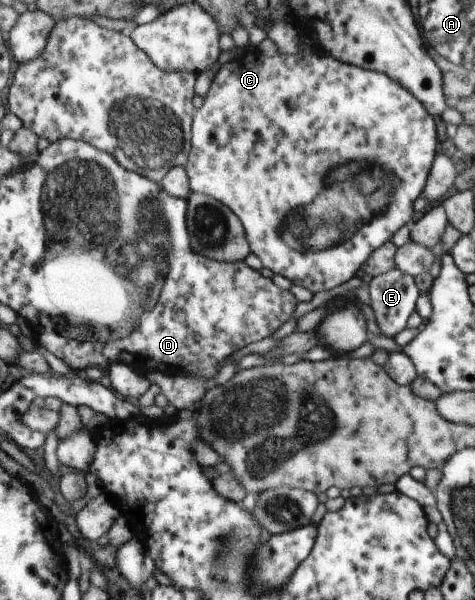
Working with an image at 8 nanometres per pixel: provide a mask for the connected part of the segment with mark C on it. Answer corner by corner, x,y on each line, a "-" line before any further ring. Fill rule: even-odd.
255,48
250,52
240,52
236,58
232,58
231,62
222,64
212,77
208,91
203,96
202,106
196,109
196,116
192,118
190,154
183,167
192,193
206,194
214,198
238,217
245,232
249,252
258,257
261,266
268,268
274,275
283,276
292,284
303,286
313,295
315,292
340,286
354,277
354,272
362,268
364,261
371,256
371,253
386,242
402,224
410,220
412,202
420,196
426,185
431,170
430,164
434,158
434,148
436,148
436,134
434,134
434,122
430,114
424,110
419,99
412,98
410,92
404,90
400,83
392,82
388,76
344,64
332,58
331,55
326,56
317,52
311,56
277,53
268,57
263,56
-
346,160
372,160
376,164
364,166
364,162
350,162
346,164
346,168
344,166
336,168
336,164
342,164
-
320,190
324,190
324,202
316,204
316,194
320,194

